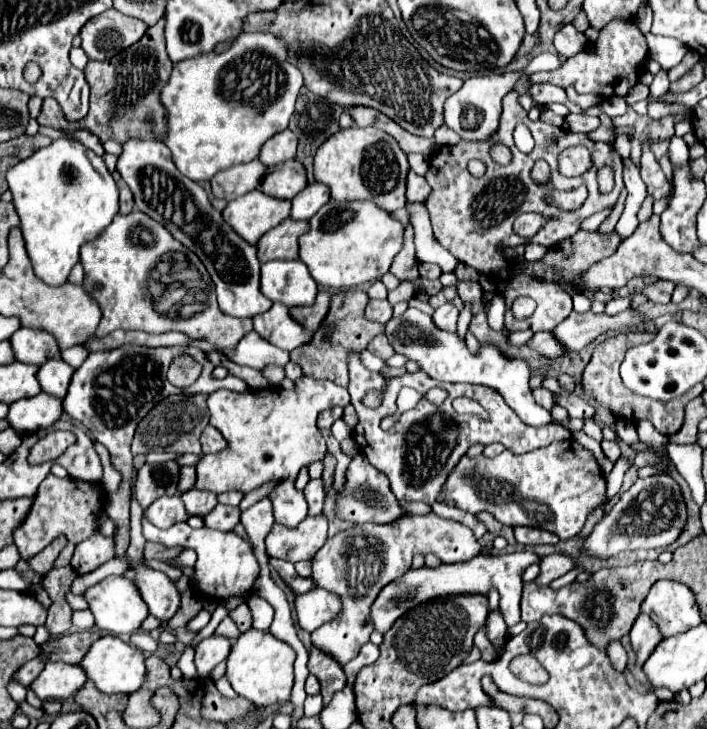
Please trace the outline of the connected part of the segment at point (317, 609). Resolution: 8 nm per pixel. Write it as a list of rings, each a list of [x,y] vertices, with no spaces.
[[[315,587],[305,595],[299,595],[295,599],[295,607],[297,607],[297,619],[301,629],[309,633],[321,627],[323,623],[333,621],[335,615],[339,615],[339,611],[343,609],[341,597],[321,587]]]

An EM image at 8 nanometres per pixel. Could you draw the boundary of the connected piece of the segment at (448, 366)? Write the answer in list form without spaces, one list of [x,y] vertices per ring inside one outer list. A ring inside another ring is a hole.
[[[407,309],[401,317],[391,319],[387,323],[387,337],[389,343],[395,347],[397,353],[407,355],[409,359],[417,361],[421,369],[431,375],[435,381],[441,383],[479,383],[479,385],[489,385],[497,389],[507,405],[521,417],[523,423],[533,425],[533,427],[543,427],[549,423],[557,423],[551,415],[551,411],[539,407],[531,395],[529,389],[529,365],[523,359],[507,359],[503,357],[495,347],[491,345],[481,345],[481,351],[477,355],[471,355],[465,347],[465,343],[455,335],[455,333],[445,333],[439,331],[431,317],[421,313],[419,309]]]

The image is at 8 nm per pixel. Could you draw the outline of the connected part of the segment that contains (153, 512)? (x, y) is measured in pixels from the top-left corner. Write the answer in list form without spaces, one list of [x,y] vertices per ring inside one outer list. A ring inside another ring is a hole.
[[[173,495],[173,497],[159,497],[155,503],[151,503],[147,509],[145,509],[145,519],[161,529],[167,529],[171,527],[173,523],[177,521],[185,521],[189,515],[179,499],[179,495]]]

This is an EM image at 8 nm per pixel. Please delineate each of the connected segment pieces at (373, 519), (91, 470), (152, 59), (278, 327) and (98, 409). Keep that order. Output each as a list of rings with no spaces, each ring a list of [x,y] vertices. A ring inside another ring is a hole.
[[[357,453],[345,471],[343,489],[337,491],[335,517],[343,519],[351,525],[363,525],[363,523],[389,525],[389,523],[395,523],[397,519],[401,519],[403,515],[407,515],[407,511],[399,505],[397,497],[389,489],[389,479],[379,469],[375,469],[363,453]]]
[[[57,421],[55,427],[49,427],[49,429],[51,431],[59,431],[59,429],[73,431],[77,437],[77,441],[71,447],[67,447],[67,451],[61,457],[57,457],[55,463],[65,467],[73,479],[87,481],[87,483],[99,483],[103,477],[103,467],[101,467],[99,455],[93,449],[93,439],[87,437],[83,429],[75,427],[69,421]]]
[[[165,17],[159,19],[147,33],[129,49],[119,51],[105,61],[89,61],[85,67],[85,79],[91,87],[91,109],[79,121],[65,119],[59,103],[51,97],[43,101],[39,125],[49,125],[53,129],[87,129],[95,133],[101,143],[115,139],[125,143],[131,137],[137,139],[163,139],[167,135],[167,109],[161,103],[161,89],[167,85],[171,75],[171,59],[165,51]]]
[[[273,303],[269,311],[255,315],[253,329],[259,333],[259,337],[285,351],[293,351],[295,347],[309,343],[313,335],[307,329],[299,327],[299,323],[289,317],[287,307],[283,307],[281,303]]]
[[[133,343],[127,347],[119,347],[115,351],[89,353],[85,363],[75,371],[71,385],[69,385],[69,393],[63,399],[63,409],[71,419],[87,425],[93,439],[101,441],[109,449],[111,465],[115,467],[115,471],[121,473],[119,489],[115,493],[111,493],[105,501],[105,511],[117,527],[117,531],[115,531],[115,557],[117,559],[127,555],[127,547],[131,541],[129,507],[131,507],[131,495],[133,495],[131,481],[133,481],[135,465],[133,465],[133,455],[131,455],[129,447],[131,447],[131,439],[137,429],[137,423],[141,421],[141,417],[145,417],[153,409],[153,405],[161,397],[169,397],[173,393],[213,393],[217,389],[229,389],[229,391],[241,393],[249,389],[247,383],[235,375],[227,375],[225,379],[213,379],[211,371],[213,371],[213,365],[209,361],[205,361],[205,353],[201,349],[141,347],[141,345],[133,345]],[[179,355],[189,355],[195,361],[201,361],[201,367],[203,367],[199,379],[187,389],[173,387],[167,381],[167,367]]]

